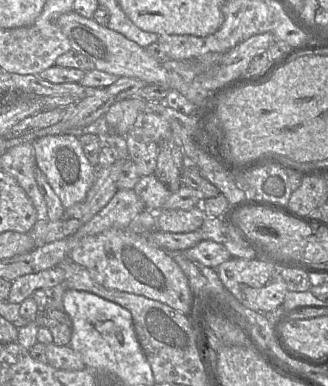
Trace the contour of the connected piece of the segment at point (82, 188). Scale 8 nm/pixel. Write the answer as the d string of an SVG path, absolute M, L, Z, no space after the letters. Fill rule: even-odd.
M72 134L46 135L33 141L36 165L60 198L65 209L81 202L95 179L95 167L88 161L79 138Z

